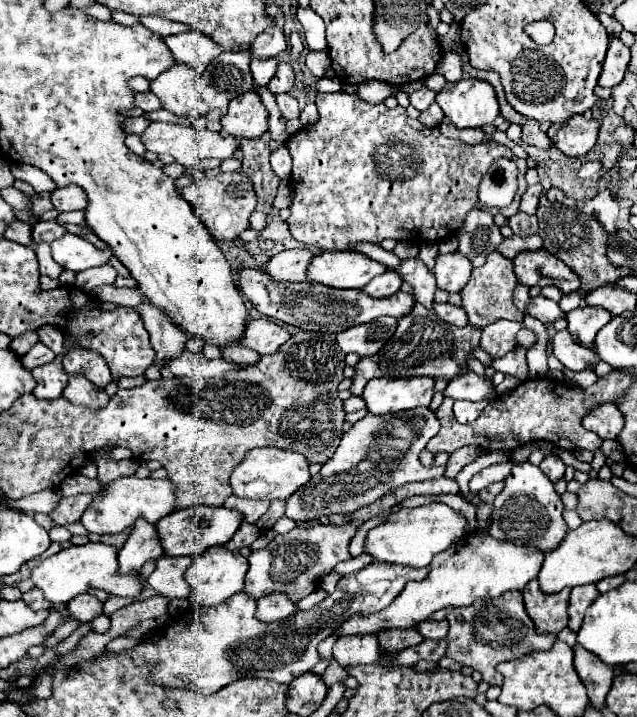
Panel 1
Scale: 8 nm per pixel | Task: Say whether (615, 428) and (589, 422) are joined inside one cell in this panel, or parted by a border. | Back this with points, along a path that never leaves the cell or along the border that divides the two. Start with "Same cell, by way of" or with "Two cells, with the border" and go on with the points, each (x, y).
Same cell, by way of (606, 419)

